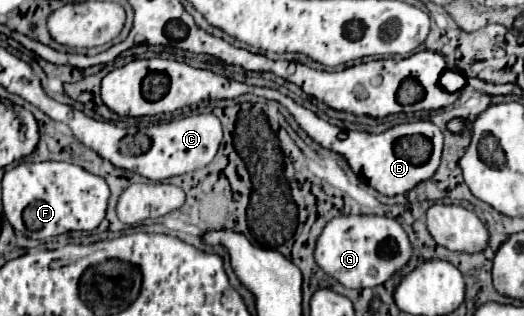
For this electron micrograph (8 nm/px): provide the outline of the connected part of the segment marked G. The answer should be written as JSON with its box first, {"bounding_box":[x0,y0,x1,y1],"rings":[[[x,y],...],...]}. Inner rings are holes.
{"bounding_box":[316,216,410,288],"rings":[[[352,216],[332,218],[316,240],[316,264],[346,288],[368,288],[384,284],[396,270],[410,260],[410,242],[404,228],[388,216]]]}

